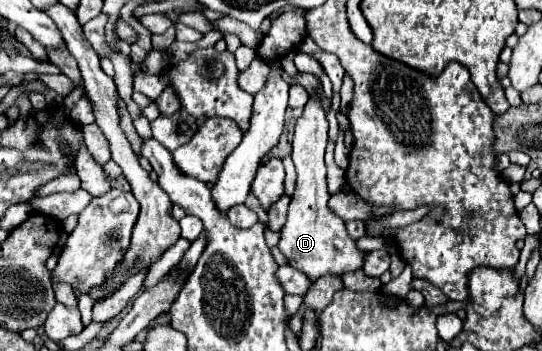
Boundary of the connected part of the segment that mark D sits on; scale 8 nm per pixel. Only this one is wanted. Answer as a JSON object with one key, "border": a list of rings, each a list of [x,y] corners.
{"border":[[[311,96],[301,118],[295,124],[293,136],[293,162],[297,170],[297,186],[293,200],[289,204],[287,224],[283,228],[283,236],[277,244],[287,264],[301,270],[311,282],[319,276],[333,272],[353,272],[359,270],[365,262],[365,250],[357,248],[357,242],[347,234],[345,222],[329,208],[329,192],[327,192],[327,172],[325,172],[325,144],[327,144],[327,118],[321,110],[321,104]]]}

